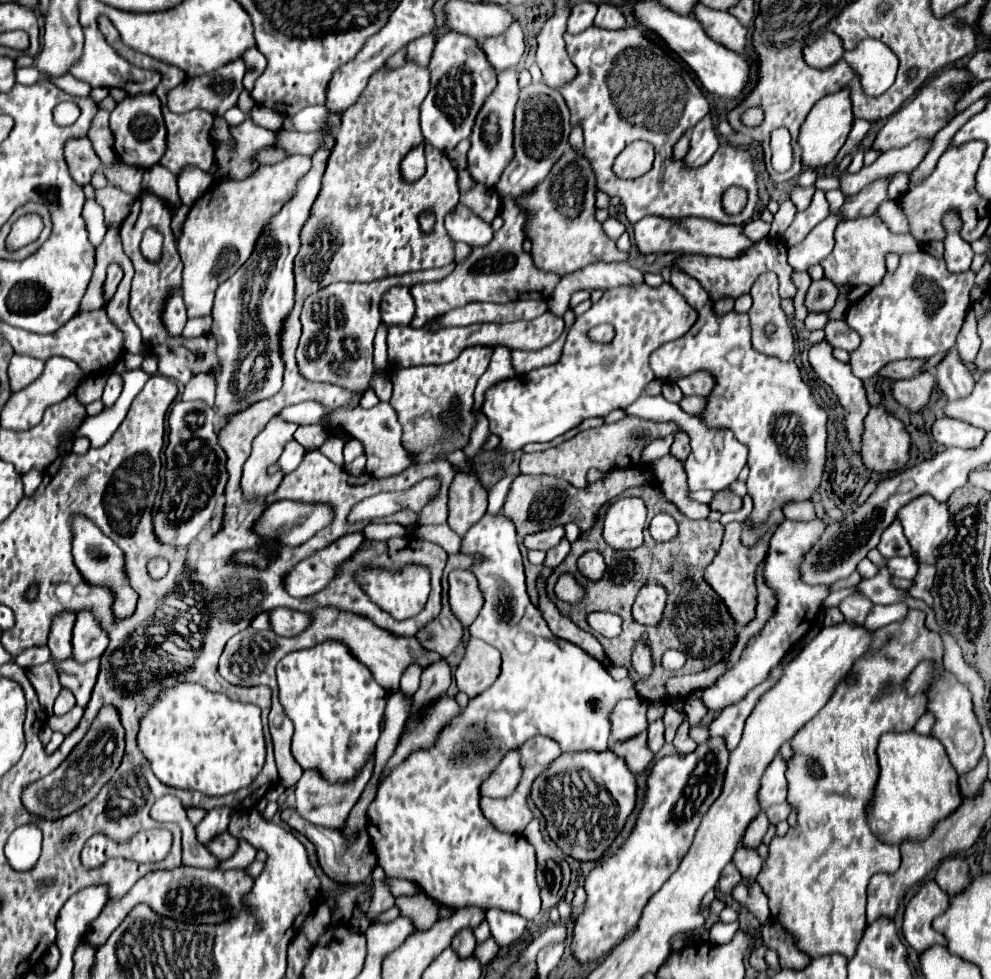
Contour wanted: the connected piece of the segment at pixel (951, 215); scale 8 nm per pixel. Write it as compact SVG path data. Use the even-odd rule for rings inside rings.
M955 210L947 212L942 220L944 228L946 228L946 238L944 238L944 260L948 264L948 270L958 274L958 272L966 272L970 270L974 252L970 248L968 242L964 242L960 238L960 218L958 212Z

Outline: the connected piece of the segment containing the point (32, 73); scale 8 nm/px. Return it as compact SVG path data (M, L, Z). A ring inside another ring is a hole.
M28 66L28 68L16 68L16 82L20 84L34 84L40 80L40 72L36 66Z

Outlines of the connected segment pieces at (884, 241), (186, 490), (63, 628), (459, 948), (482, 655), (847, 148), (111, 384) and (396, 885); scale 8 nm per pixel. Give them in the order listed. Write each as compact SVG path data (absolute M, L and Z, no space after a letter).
M876 214L868 216L868 218L854 218L854 220L842 220L836 226L836 246L832 250L832 254L828 258L824 258L820 264L824 268L824 276L828 280L832 280L834 284L866 284L866 286L878 286L886 274L884 268L884 258L886 254L894 252L898 256L902 256L904 252L918 252L920 244L910 236L910 234L894 234L890 232L890 228L886 226L886 222L882 222Z
M182 402L174 404L168 414L168 446L166 456L166 488L162 494L162 504L152 516L156 538L162 544L176 548L188 546L204 524L212 518L218 500L224 496L224 486L228 480L226 454L218 444L214 430L214 410L202 402Z
M62 612L52 618L52 628L48 636L48 648L54 660L64 660L72 656L72 626L76 616L72 612Z
M464 928L460 930L454 938L452 938L452 948L458 952L460 958L468 958L474 954L474 948L476 948L476 940L474 940L474 934L470 928Z
M468 638L466 652L460 660L455 674L455 681L458 690L474 698L498 678L500 674L500 652L492 646L488 646L482 640Z
M854 120L852 130L850 130L850 134L848 134L848 140L846 140L846 144L842 146L842 150L840 150L840 158L844 158L846 154L852 154L852 150L854 150L856 146L860 146L860 142L866 138L868 130L870 130L870 124L868 124L866 120Z
M110 374L106 380L106 386L104 386L104 394L102 394L104 406L110 408L118 400L120 392L122 392L122 378L118 374Z
M388 878L388 884L392 884L392 894L400 896L400 894L416 894L418 886L404 880L404 878Z

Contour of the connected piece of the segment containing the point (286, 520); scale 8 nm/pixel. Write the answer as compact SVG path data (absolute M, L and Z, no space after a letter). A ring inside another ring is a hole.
M282 500L266 508L254 532L264 540L274 540L278 546L298 546L330 520L332 512L328 506Z

